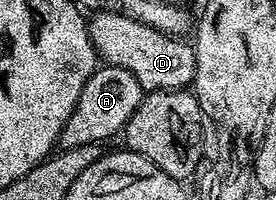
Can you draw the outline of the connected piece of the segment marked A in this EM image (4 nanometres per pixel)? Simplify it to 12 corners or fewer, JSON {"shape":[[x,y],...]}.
{"shape":[[98,66],[63,125],[68,149],[124,132],[143,89]]}

